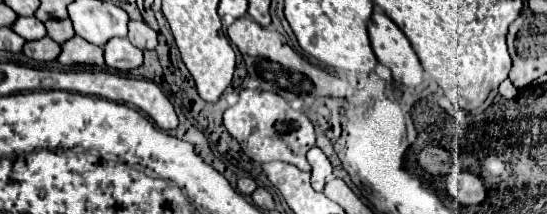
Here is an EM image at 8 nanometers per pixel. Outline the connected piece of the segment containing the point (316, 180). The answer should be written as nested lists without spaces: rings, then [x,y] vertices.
[[[313,146],[313,148],[307,152],[307,160],[309,160],[309,164],[311,164],[311,186],[319,192],[319,190],[323,190],[325,180],[327,180],[327,176],[331,174],[331,162],[329,162],[329,158],[323,154],[323,150],[317,148],[317,146]]]

